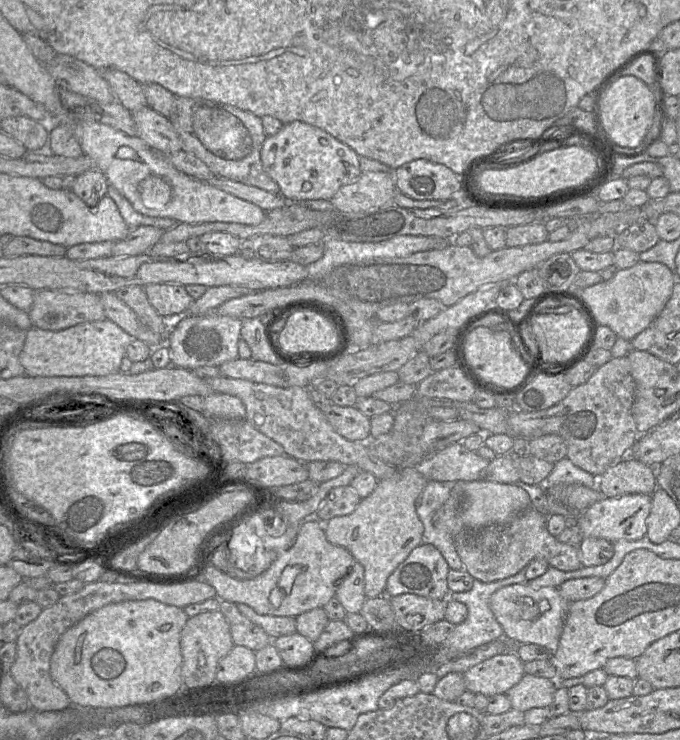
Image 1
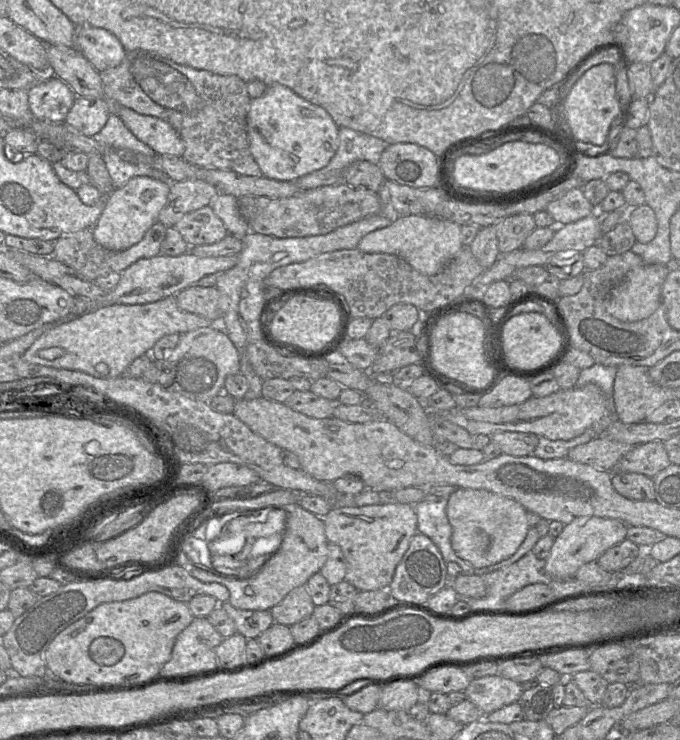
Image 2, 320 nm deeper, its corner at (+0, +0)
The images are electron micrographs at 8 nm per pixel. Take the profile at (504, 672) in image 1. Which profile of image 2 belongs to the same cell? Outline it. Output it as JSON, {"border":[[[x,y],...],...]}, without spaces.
{"border":[[[443,667],[423,676],[415,684],[430,692],[448,695],[456,691],[464,692],[472,680],[467,668]]]}

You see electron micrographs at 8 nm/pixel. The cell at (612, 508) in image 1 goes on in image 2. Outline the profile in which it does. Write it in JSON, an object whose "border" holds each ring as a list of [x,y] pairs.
{"border":[[[581,516],[575,518],[555,538],[544,566],[545,572],[555,579],[573,578],[584,564],[596,561],[606,550],[626,539],[628,525],[611,518]]]}

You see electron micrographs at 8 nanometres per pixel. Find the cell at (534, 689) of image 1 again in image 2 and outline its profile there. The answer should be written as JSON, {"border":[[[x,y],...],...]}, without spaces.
{"border":[[[501,675],[473,679],[465,695],[484,716],[518,702],[524,692],[523,685]]]}

